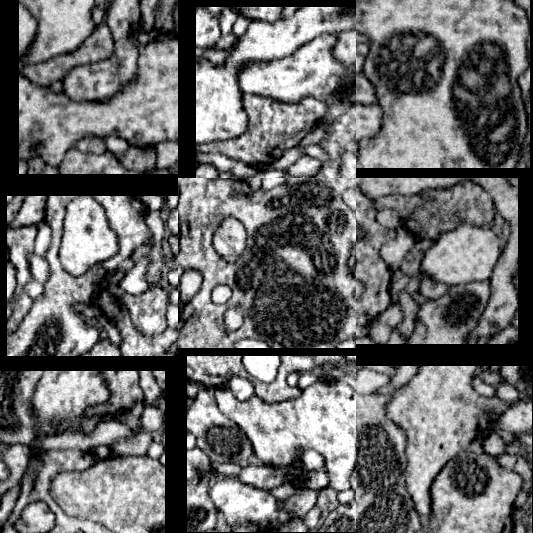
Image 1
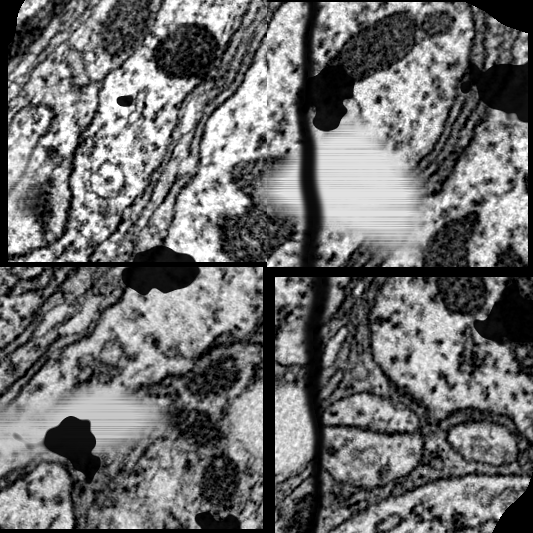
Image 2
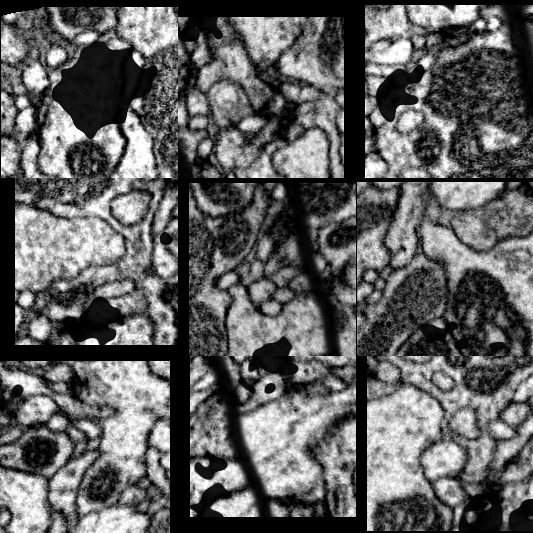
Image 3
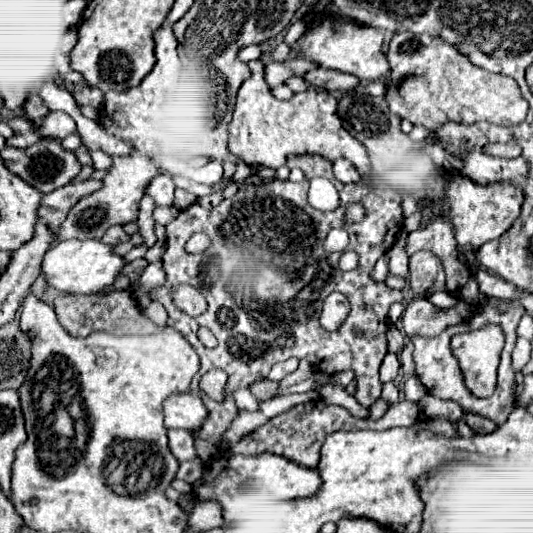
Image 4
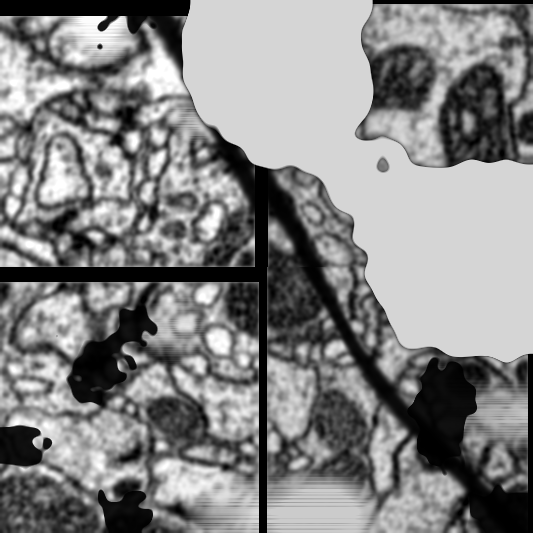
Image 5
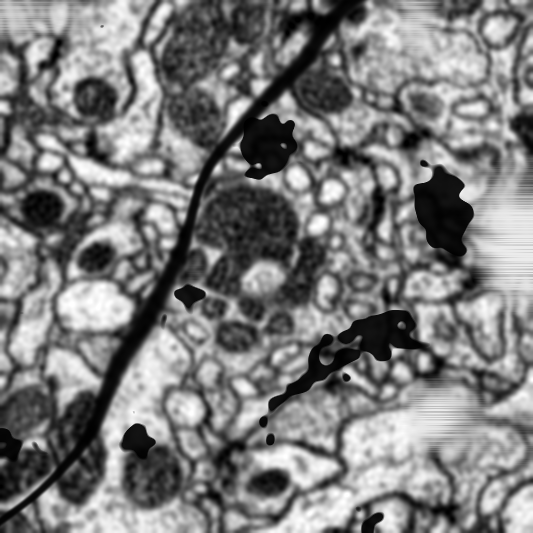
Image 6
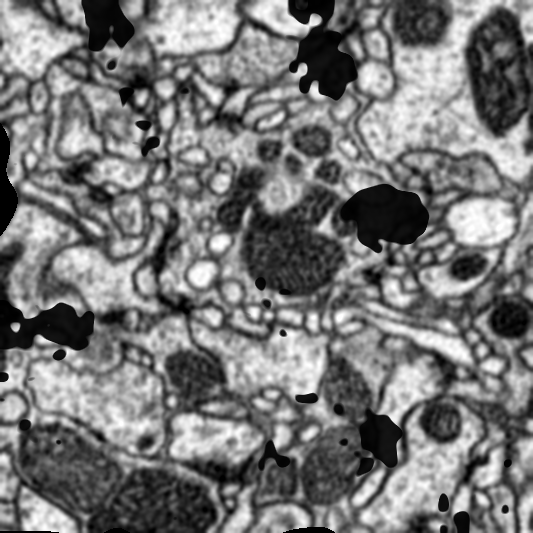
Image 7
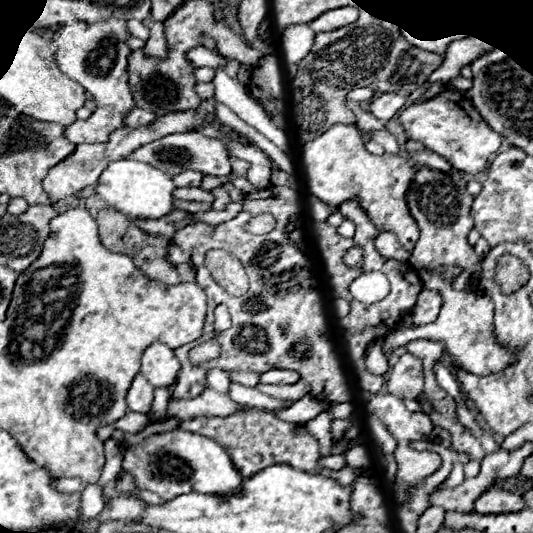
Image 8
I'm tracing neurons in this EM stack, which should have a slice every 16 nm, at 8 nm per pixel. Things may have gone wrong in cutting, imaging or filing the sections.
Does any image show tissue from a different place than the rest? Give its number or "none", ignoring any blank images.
2

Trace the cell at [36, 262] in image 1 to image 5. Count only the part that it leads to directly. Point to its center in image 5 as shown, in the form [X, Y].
[13, 206]

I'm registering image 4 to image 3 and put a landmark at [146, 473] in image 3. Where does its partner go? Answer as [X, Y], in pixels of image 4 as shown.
[137, 218]

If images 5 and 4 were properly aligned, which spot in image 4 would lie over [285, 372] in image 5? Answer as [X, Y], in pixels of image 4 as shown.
[258, 148]

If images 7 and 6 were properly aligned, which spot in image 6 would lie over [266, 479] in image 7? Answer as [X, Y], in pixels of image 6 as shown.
[265, 18]

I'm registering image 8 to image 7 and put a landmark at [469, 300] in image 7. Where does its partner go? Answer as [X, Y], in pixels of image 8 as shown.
[190, 126]

